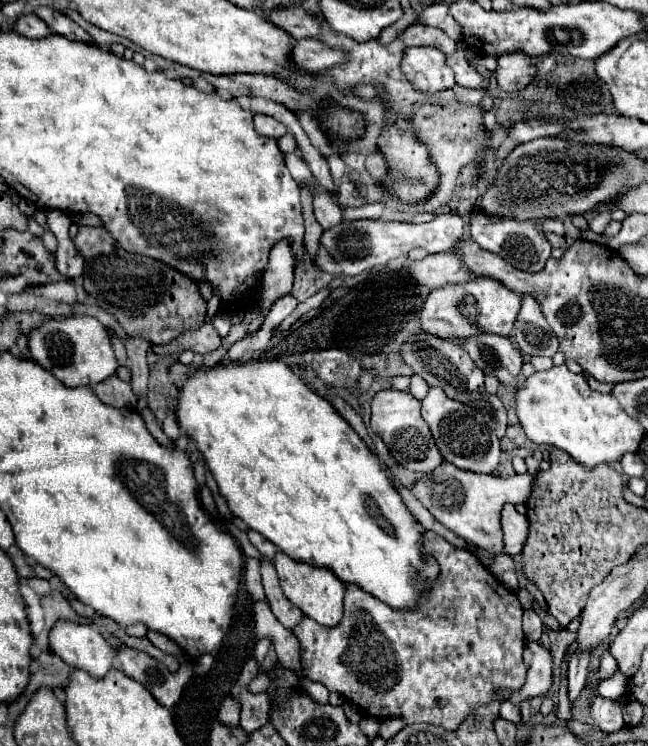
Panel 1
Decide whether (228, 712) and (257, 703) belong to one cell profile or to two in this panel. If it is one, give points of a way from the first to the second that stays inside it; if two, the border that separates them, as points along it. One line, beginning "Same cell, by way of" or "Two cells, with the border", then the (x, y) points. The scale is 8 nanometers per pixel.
Two cells, with the border (230, 693), (231, 695), (234, 695), (234, 697), (236, 697), (241, 703), (241, 719), (239, 726)

